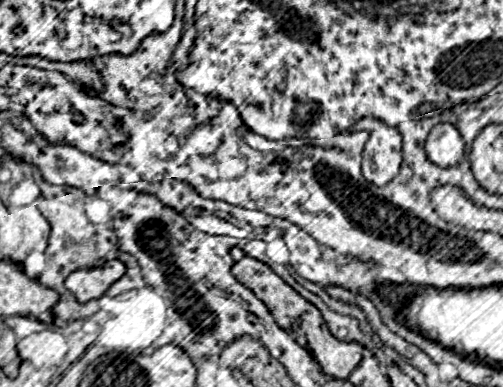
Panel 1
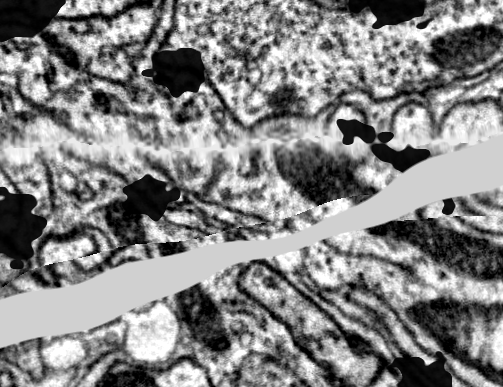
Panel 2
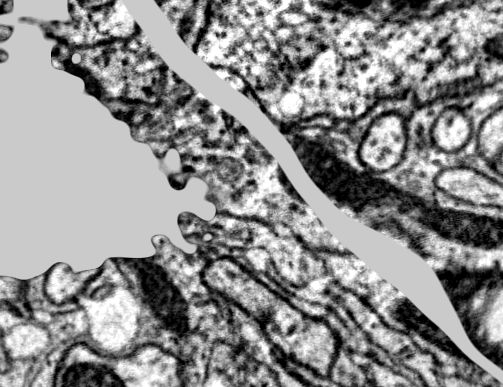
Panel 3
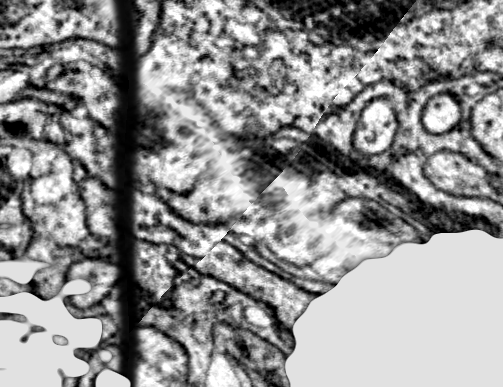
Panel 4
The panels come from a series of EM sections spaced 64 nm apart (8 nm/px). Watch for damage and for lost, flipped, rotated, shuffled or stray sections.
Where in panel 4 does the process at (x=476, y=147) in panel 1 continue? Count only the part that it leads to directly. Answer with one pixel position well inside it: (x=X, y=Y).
(x=502, y=122)

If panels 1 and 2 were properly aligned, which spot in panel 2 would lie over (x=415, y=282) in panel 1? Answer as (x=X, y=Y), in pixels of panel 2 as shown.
(x=433, y=297)

